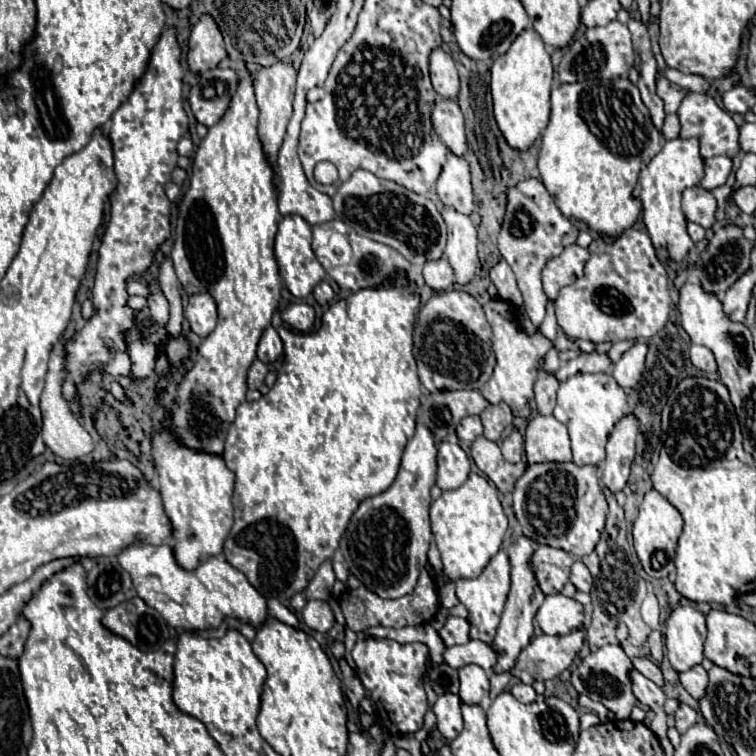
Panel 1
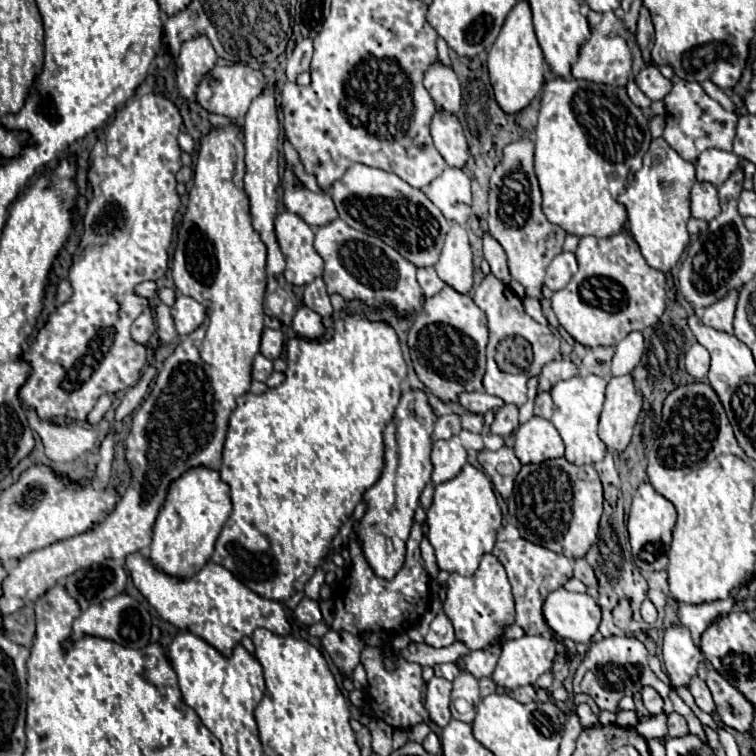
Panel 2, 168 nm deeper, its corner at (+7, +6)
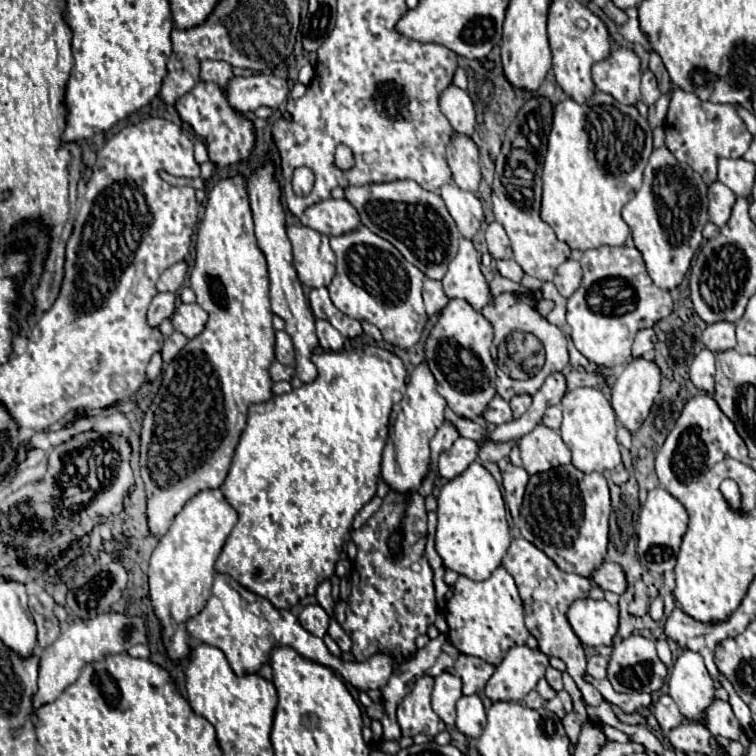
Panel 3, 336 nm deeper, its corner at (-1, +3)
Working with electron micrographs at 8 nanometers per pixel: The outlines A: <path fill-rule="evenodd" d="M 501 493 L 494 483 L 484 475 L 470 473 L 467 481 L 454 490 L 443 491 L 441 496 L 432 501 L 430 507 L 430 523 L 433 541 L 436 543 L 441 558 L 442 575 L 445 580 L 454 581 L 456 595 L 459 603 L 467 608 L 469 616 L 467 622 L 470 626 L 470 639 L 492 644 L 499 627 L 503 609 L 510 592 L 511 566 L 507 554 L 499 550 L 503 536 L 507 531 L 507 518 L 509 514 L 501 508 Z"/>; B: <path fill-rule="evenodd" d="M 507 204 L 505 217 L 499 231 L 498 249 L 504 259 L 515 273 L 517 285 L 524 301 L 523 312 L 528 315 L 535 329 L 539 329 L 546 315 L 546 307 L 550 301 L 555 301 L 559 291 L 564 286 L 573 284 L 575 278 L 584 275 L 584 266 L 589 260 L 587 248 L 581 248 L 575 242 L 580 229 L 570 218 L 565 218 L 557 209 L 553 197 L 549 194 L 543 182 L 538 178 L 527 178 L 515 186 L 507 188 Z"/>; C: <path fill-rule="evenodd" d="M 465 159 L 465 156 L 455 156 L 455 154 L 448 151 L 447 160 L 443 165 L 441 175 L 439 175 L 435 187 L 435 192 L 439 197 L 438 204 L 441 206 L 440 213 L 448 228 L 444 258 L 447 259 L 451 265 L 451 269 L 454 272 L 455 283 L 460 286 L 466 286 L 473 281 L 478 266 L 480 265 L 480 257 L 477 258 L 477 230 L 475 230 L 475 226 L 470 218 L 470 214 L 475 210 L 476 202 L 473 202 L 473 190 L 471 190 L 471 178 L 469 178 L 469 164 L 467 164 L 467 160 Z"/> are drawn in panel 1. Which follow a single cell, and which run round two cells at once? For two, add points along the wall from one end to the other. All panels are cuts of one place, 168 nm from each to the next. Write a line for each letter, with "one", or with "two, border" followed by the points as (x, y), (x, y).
A: two, border (499, 550), (487, 562), (479, 575), (473, 578), (462, 577), (454, 581)
B: two, border (576, 243), (571, 243), (542, 268), (542, 289), (549, 301)
C: two, border (441, 207), (450, 206), (469, 216)

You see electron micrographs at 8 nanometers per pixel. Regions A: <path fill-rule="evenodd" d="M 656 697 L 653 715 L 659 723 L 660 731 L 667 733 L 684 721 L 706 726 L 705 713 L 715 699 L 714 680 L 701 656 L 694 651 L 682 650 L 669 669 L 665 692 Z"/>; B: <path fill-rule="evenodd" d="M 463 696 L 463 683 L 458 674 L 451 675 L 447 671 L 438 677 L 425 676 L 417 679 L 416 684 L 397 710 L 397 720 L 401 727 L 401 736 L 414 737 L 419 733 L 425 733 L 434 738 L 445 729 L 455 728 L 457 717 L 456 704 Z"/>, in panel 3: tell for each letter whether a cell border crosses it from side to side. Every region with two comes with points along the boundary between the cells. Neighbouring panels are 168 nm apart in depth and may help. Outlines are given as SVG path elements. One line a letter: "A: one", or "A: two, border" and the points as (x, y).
A: two, border (665, 691), (677, 706), (685, 720)
B: two, border (434, 678), (430, 694), (430, 706), (446, 728)

